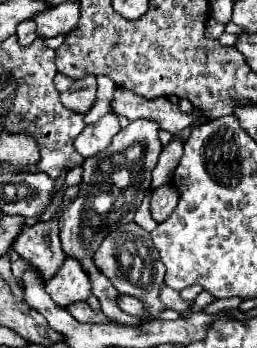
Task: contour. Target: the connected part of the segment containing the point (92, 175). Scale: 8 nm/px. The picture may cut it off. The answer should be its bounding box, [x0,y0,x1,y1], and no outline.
[59,118,163,324]

